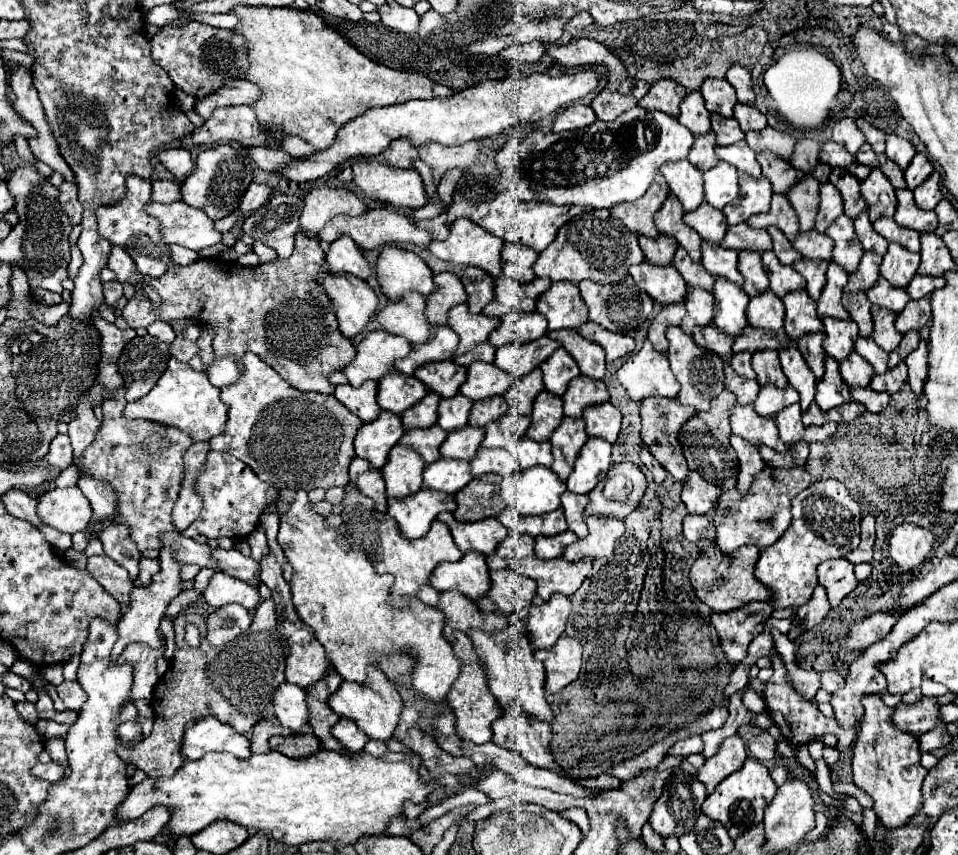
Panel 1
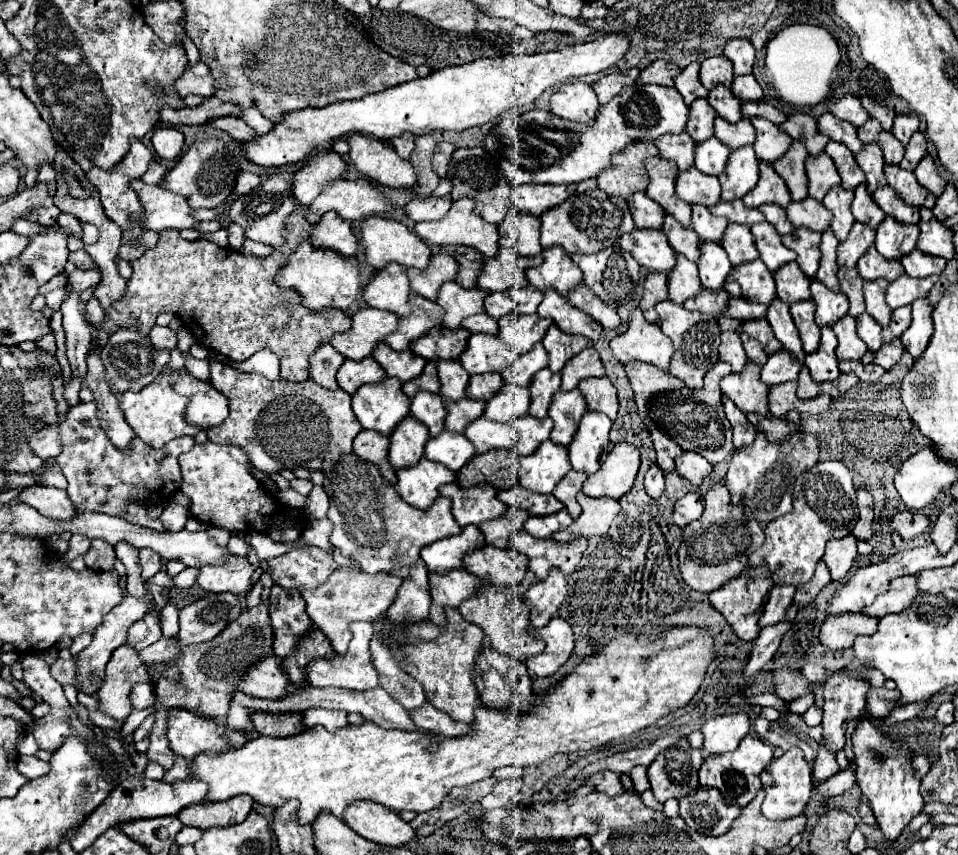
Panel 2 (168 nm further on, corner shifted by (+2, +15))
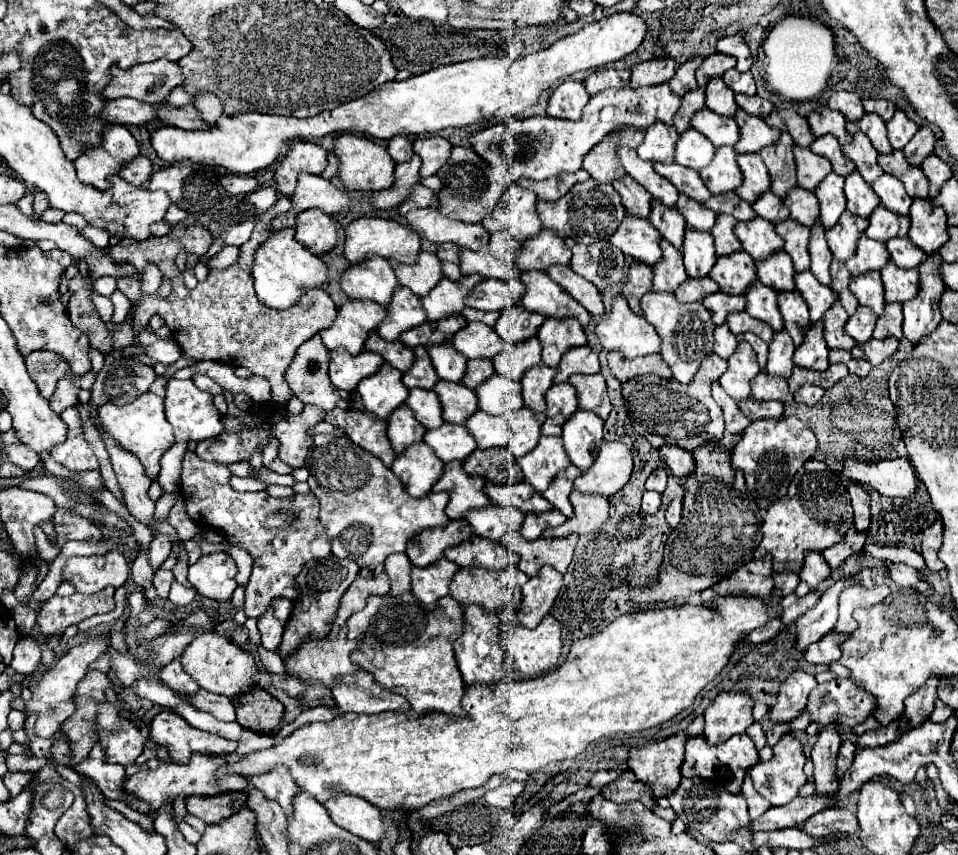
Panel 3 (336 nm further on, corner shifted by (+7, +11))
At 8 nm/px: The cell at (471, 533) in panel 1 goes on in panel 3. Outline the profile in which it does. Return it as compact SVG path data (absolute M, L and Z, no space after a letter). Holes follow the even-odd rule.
M461 462L447 464L443 468L443 476L433 486L433 492L449 492L449 504L445 508L445 514L449 520L459 520L465 516L465 512L473 508L485 508L489 506L489 498L483 492L485 482L479 476L465 476Z

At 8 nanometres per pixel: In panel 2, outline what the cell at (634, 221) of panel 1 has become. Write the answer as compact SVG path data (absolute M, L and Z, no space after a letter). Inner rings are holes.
M652 140L630 142L622 152L612 156L612 166L596 176L598 188L608 196L628 198L632 192L646 190L648 178L644 172L644 158L656 156L656 146Z

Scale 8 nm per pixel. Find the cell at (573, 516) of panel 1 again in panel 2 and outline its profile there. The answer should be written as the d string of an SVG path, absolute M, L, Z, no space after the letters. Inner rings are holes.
M570 470L562 482L554 488L554 496L566 506L566 510L570 512L570 516L576 520L580 516L580 504L576 500L576 494L582 490L582 484L588 476L584 472L576 472L576 470Z

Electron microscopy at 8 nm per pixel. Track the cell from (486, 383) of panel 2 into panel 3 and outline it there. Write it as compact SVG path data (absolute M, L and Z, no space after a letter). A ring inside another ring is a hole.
M469 360L467 372L465 372L461 382L463 382L463 386L475 390L479 384L489 380L493 374L495 374L495 368L493 368L491 360Z

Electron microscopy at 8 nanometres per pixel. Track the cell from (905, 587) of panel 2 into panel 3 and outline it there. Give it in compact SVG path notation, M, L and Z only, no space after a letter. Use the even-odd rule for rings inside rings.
M861 586L847 588L839 598L839 620L833 630L851 634L857 628L857 620L853 620L853 612L857 608L871 608L889 596L889 586L875 586L871 590Z

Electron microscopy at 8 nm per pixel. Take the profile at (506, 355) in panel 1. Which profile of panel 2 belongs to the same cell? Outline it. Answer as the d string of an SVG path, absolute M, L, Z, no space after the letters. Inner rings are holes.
M508 314L502 316L498 320L500 324L500 338L504 340L504 344L516 354L524 354L528 352L536 342L540 342L548 330L548 326L552 324L552 320L548 318L540 318L536 314Z

